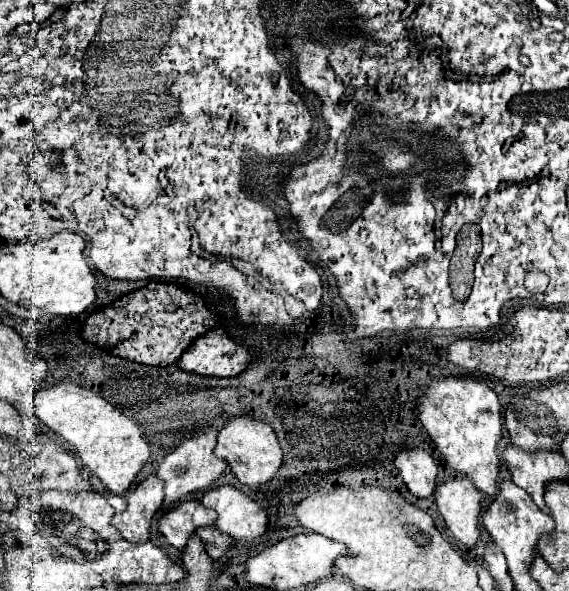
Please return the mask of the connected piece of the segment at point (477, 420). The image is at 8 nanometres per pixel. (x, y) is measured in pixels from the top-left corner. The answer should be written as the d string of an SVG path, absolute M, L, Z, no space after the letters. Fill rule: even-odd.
M473 378L433 380L425 390L425 396L419 400L417 416L433 438L437 450L443 454L447 468L451 468L457 476L471 478L475 488L485 496L495 496L503 466L497 452L497 442L503 438L501 402L497 394L487 384Z

